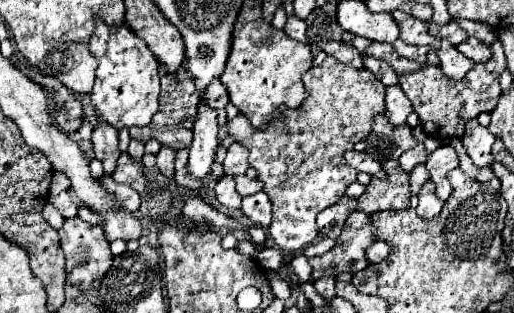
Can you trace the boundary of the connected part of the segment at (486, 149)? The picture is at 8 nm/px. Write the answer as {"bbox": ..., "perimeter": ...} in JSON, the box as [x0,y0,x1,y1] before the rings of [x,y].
{"bbox":[460,119,496,167],"perimeter":[[[470,119],[466,123],[466,131],[460,139],[462,139],[462,145],[464,145],[468,157],[472,159],[472,163],[476,167],[486,167],[494,161],[490,151],[492,151],[492,143],[496,137],[486,127],[482,127],[476,119]]]}

